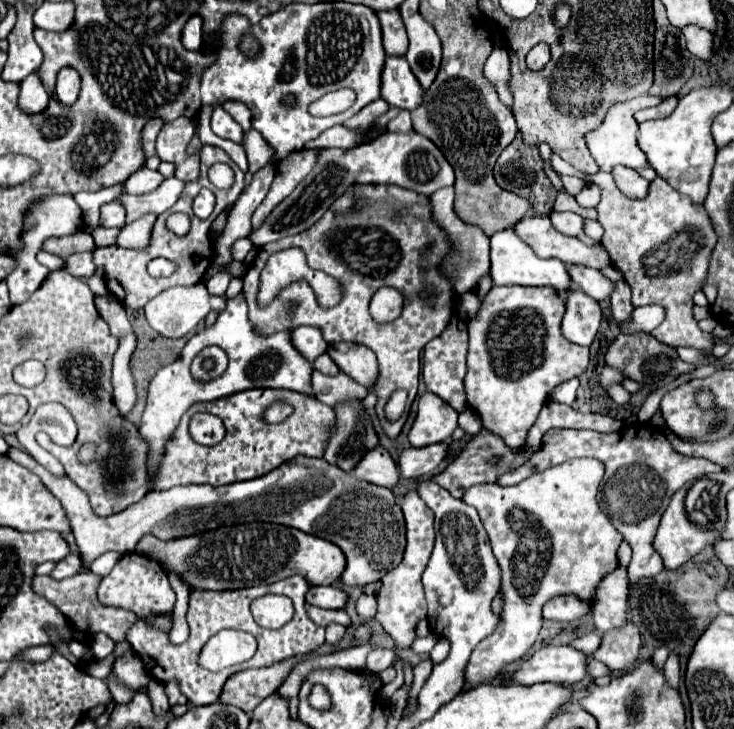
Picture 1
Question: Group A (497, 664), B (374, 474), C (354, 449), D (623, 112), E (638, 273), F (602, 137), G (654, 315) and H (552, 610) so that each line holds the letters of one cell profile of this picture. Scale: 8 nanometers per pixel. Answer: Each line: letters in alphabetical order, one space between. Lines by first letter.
A
B
C
D F
E
G
H

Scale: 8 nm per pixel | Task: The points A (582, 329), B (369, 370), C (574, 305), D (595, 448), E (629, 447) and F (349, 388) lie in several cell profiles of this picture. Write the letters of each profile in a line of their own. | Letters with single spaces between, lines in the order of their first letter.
A C
B
D E
F

